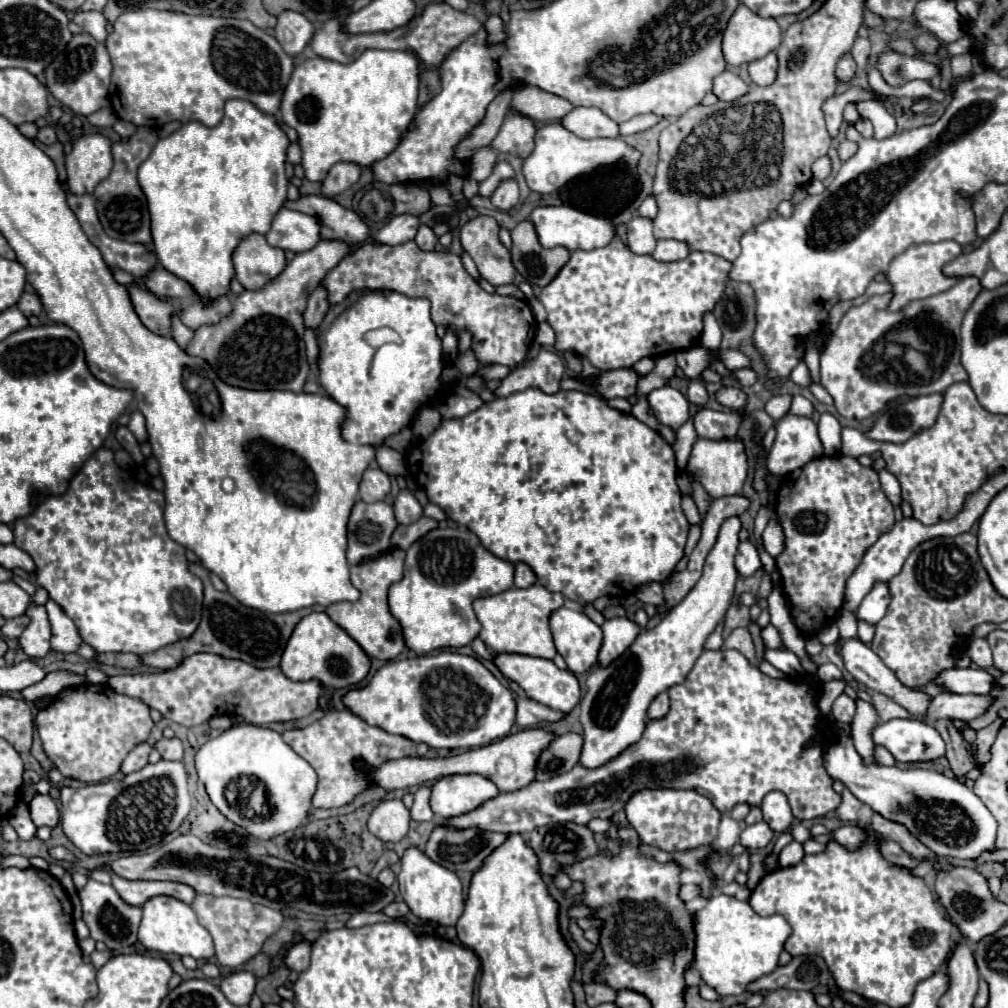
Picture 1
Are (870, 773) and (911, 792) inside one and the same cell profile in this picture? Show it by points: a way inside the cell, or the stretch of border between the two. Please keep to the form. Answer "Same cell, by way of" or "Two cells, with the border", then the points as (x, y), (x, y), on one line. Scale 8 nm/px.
Same cell, by way of (885, 786)

